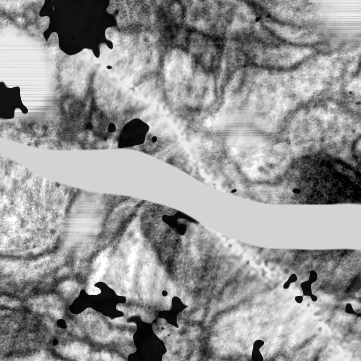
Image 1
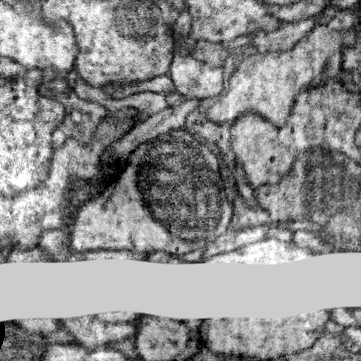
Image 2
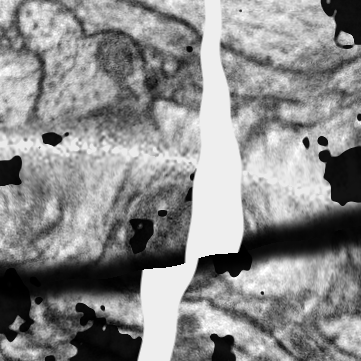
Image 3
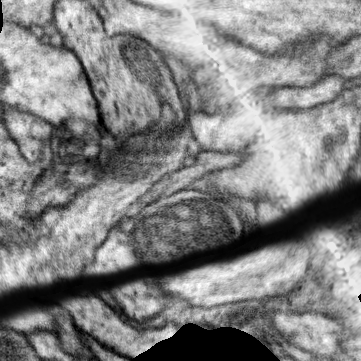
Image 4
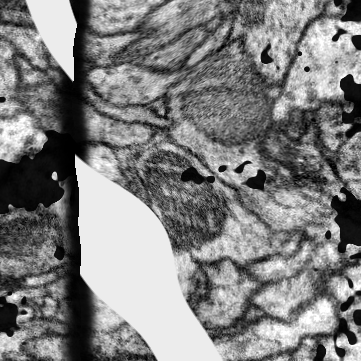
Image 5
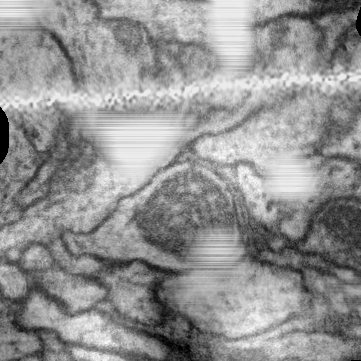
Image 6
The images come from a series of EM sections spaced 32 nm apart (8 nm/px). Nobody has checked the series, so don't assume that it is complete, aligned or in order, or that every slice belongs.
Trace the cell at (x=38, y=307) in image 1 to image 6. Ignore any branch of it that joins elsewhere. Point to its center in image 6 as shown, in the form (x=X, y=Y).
(x=12, y=284)

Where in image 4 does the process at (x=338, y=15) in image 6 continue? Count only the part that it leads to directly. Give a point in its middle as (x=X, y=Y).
(x=351, y=60)

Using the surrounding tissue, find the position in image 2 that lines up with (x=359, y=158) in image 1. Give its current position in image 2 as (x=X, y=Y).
(x=360, y=148)

